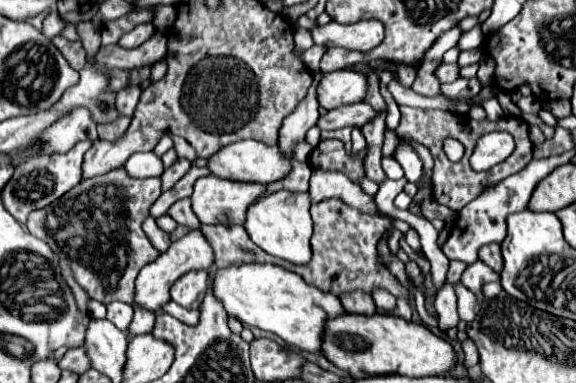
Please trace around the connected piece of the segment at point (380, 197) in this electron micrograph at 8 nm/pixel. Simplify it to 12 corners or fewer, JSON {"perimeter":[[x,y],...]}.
{"perimeter":[[406,178],[384,180],[374,196],[386,214],[394,212],[394,198],[403,191]]}

